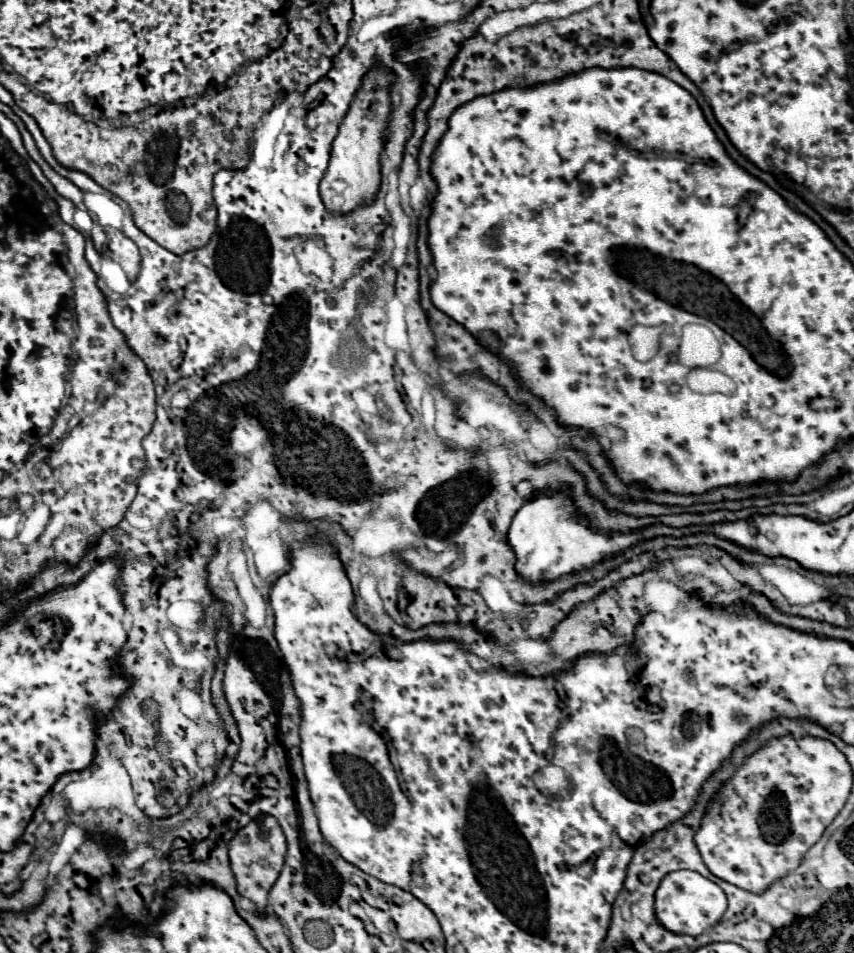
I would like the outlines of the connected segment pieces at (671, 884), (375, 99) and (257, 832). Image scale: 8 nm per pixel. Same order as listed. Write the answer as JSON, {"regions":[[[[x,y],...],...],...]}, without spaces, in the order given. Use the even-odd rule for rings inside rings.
{"regions":[[[[670,872],[658,888],[658,920],[676,934],[698,936],[710,930],[726,910],[726,894],[714,882],[696,872]]],[[[372,70],[362,88],[358,90],[340,132],[332,144],[330,166],[320,182],[320,196],[328,212],[354,212],[358,204],[374,200],[380,188],[380,154],[382,154],[382,130],[390,114],[388,84],[392,76],[386,70]]],[[[260,816],[252,820],[246,828],[238,830],[230,842],[230,864],[234,878],[238,882],[238,894],[252,900],[254,912],[260,916],[266,912],[268,892],[282,870],[284,856],[286,856],[286,838],[282,834],[282,828],[272,816]]]]}

